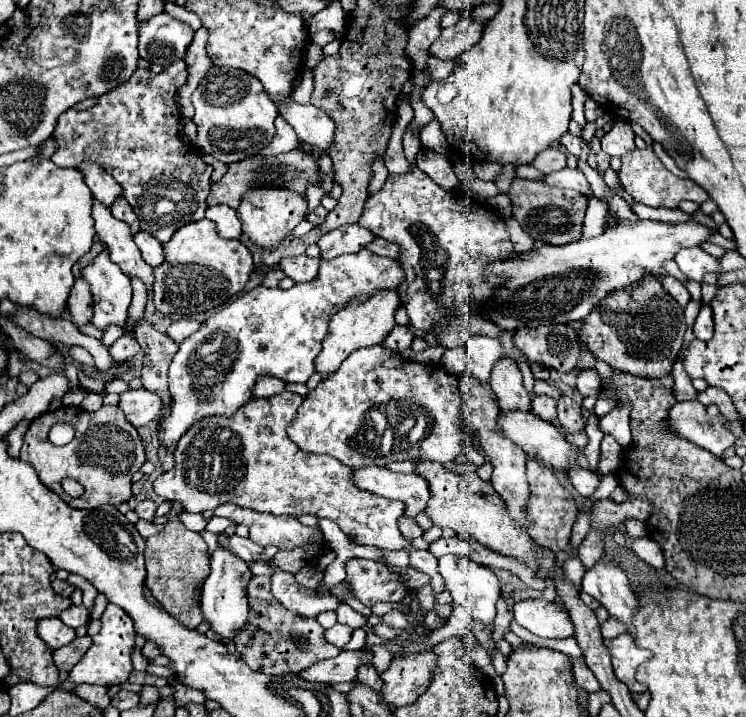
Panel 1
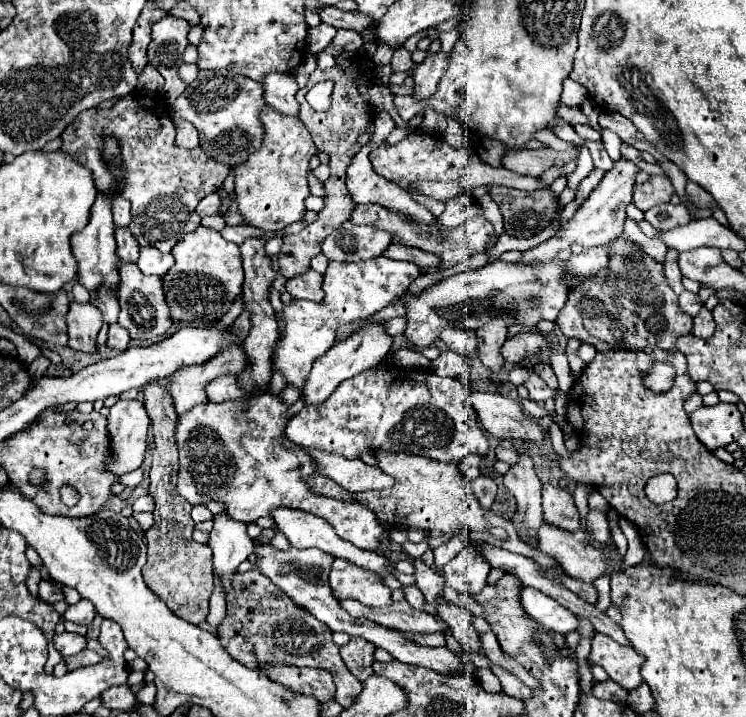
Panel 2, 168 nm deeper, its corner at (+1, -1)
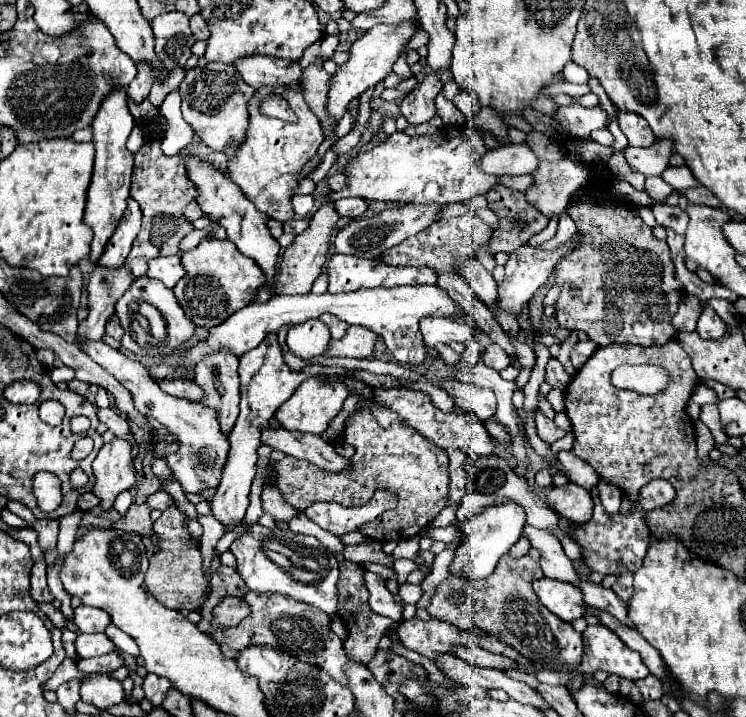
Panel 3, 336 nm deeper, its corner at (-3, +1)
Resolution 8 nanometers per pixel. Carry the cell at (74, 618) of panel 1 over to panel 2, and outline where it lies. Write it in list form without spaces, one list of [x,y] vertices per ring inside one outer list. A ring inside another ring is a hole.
[[[81,599],[79,603],[69,605],[63,617],[65,617],[67,621],[77,623],[77,625],[89,625],[89,623],[91,623],[91,621],[97,617],[97,611],[95,611],[93,603],[89,603],[89,601]]]

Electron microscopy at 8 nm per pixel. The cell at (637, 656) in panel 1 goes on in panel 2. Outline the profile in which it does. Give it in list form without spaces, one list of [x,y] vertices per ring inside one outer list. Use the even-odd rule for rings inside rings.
[[[593,635],[587,661],[591,665],[601,665],[609,673],[609,677],[627,691],[633,691],[643,683],[639,671],[645,663],[645,657],[639,655],[633,647],[621,647],[609,635]]]

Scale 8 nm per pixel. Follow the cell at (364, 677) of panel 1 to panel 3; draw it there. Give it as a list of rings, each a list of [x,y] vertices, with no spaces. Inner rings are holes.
[[[341,563],[339,569],[341,569],[339,581],[337,581],[339,615],[341,615],[341,621],[349,629],[349,637],[345,641],[345,651],[347,651],[349,659],[353,659],[353,661],[357,661],[361,665],[367,665],[373,659],[373,653],[377,653],[379,639],[385,635],[389,625],[393,625],[393,621],[389,621],[389,617],[381,617],[381,615],[371,611],[371,607],[367,603],[367,589],[363,585],[363,567],[361,565]]]

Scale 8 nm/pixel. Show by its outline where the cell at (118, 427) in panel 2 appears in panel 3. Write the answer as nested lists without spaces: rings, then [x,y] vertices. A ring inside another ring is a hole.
[[[115,437],[101,447],[97,459],[93,461],[93,493],[101,497],[103,509],[109,509],[123,489],[135,485],[133,459],[133,443],[129,443],[127,439]]]

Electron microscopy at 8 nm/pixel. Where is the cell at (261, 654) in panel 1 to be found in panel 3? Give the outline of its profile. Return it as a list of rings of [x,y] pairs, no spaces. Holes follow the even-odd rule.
[[[219,567],[211,575],[211,595],[201,609],[201,615],[203,615],[203,621],[198,624],[199,630],[211,635],[214,633],[213,637],[219,643],[221,651],[231,659],[235,659],[237,653],[245,647],[267,645],[267,647],[281,649],[283,653],[289,653],[305,663],[317,665],[323,671],[327,671],[337,683],[347,685],[347,681],[345,681],[347,655],[343,649],[343,641],[331,631],[329,615],[325,615],[323,611],[319,611],[307,603],[295,601],[285,595],[277,595],[277,593],[253,593],[245,585],[245,581],[241,581],[241,575],[235,569]],[[229,595],[241,597],[249,605],[249,617],[245,617],[245,621],[241,621],[241,625],[237,625],[235,629],[213,629],[211,609],[219,603],[219,599],[225,599]]]

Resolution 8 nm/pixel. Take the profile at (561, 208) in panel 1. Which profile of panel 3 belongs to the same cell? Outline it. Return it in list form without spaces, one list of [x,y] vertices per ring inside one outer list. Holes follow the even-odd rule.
[[[495,185],[487,195],[489,209],[493,209],[499,217],[499,229],[493,233],[491,243],[489,243],[489,253],[499,253],[499,251],[517,251],[521,245],[525,245],[535,233],[547,227],[549,217],[545,217],[535,205],[529,205],[525,193],[509,189],[505,185]]]

